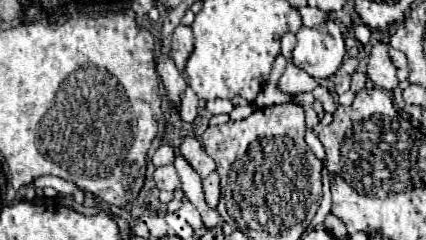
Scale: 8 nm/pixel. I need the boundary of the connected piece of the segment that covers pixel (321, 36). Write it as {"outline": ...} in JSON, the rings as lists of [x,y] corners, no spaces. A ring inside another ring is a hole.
{"outline":[[[323,21],[317,29],[301,27],[293,49],[293,63],[315,79],[331,77],[345,57],[343,33],[337,23]]]}

